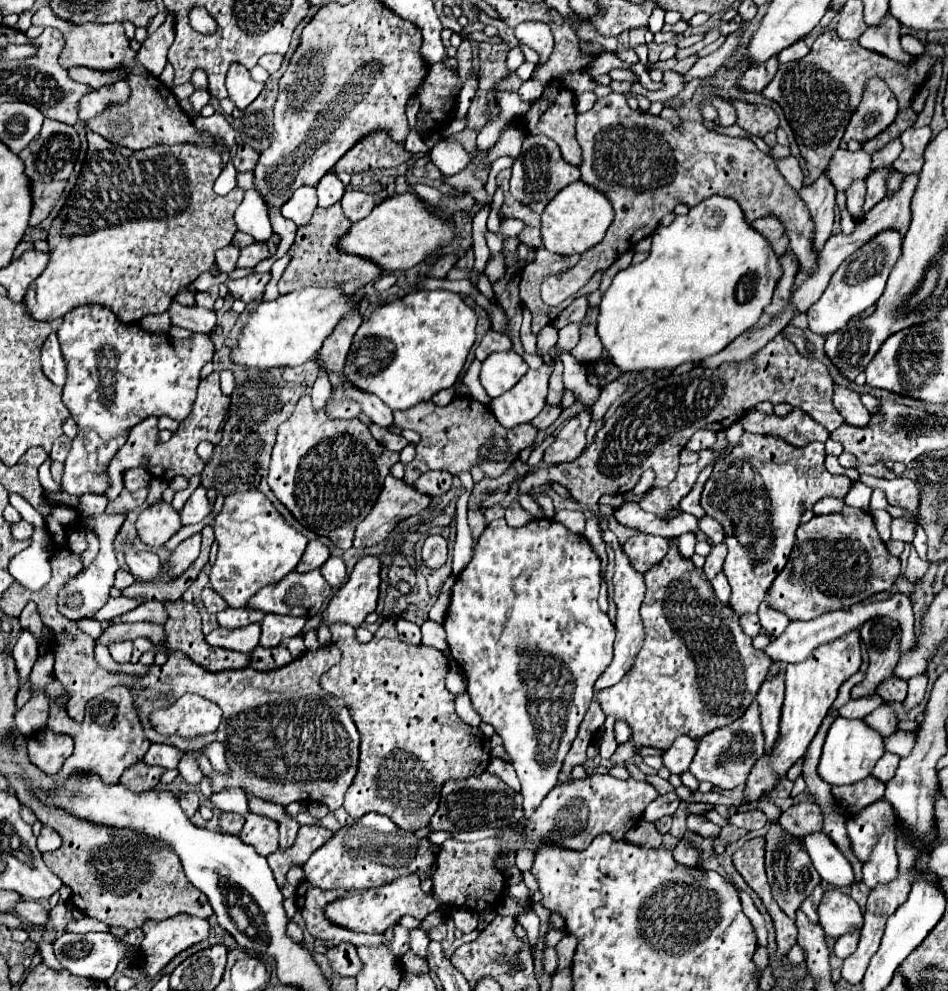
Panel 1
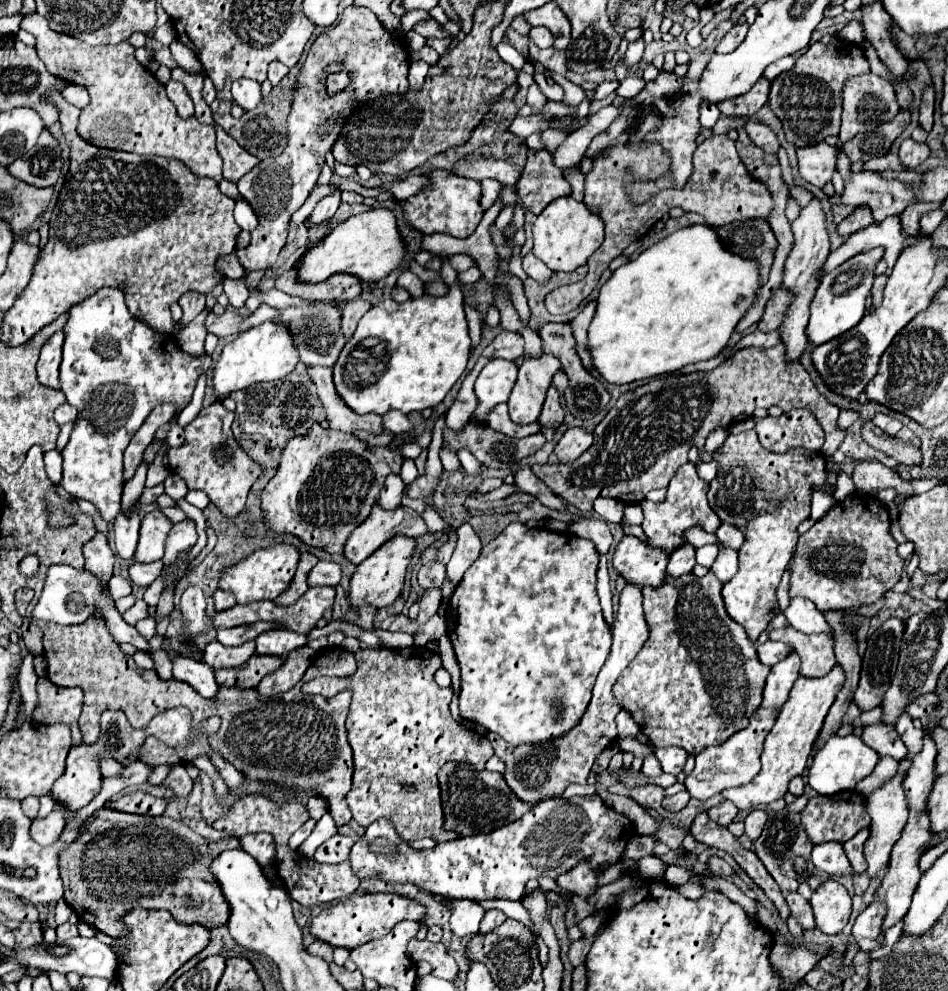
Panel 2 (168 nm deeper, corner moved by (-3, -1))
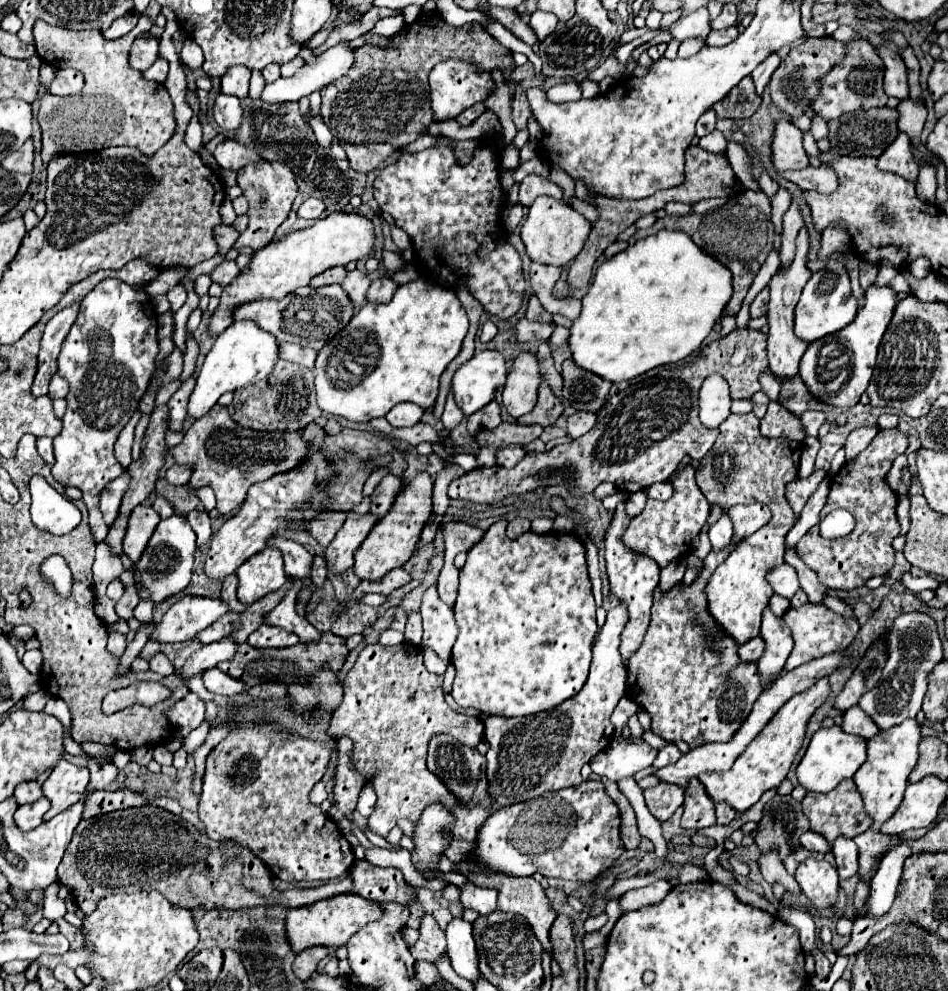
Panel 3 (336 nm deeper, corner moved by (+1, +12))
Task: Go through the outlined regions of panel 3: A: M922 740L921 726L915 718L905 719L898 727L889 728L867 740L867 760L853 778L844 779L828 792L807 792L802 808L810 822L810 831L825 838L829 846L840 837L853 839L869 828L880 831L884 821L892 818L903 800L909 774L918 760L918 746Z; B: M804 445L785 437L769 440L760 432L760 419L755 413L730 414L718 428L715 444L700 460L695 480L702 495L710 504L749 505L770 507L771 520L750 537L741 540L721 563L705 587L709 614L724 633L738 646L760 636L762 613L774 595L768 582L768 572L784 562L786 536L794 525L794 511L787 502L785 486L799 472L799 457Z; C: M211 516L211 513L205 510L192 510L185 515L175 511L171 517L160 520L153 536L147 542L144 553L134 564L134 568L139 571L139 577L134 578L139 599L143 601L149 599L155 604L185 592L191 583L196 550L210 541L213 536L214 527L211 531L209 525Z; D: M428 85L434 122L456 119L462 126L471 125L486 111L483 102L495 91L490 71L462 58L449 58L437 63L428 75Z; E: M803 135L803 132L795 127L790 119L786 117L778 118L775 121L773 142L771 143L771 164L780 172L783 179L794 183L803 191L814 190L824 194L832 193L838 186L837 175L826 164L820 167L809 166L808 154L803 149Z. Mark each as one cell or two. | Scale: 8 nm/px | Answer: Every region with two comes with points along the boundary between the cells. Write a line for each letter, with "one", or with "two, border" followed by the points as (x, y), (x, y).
A: two, border (853, 778), (856, 791), (860, 795), (865, 812), (870, 818), (870, 827)
B: one
C: two, border (185, 515), (186, 521), (195, 532), (195, 543), (198, 546)
D: two, border (482, 104), (480, 102), (473, 104), (463, 110), (456, 118)
E: two, border (808, 166), (794, 169), (780, 172)

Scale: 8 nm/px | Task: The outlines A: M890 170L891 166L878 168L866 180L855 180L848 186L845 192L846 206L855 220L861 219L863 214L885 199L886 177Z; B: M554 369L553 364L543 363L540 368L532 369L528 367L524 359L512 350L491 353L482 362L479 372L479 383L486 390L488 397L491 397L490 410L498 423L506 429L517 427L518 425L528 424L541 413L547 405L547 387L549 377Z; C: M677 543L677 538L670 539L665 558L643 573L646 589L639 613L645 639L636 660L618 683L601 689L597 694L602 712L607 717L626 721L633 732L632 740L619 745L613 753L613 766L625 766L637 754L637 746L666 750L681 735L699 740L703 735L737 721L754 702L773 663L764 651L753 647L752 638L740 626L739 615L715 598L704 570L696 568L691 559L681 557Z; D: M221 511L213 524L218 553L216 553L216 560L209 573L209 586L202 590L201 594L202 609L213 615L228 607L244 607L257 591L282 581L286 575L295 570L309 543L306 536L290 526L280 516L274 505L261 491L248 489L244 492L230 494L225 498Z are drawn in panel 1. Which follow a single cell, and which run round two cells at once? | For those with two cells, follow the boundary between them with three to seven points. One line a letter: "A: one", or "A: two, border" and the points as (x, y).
A: two, border (865, 180), (865, 194), (860, 207), (863, 213)
B: two, border (528, 367), (510, 388), (492, 399)
C: one
D: two, border (208, 587), (219, 596), (229, 606)

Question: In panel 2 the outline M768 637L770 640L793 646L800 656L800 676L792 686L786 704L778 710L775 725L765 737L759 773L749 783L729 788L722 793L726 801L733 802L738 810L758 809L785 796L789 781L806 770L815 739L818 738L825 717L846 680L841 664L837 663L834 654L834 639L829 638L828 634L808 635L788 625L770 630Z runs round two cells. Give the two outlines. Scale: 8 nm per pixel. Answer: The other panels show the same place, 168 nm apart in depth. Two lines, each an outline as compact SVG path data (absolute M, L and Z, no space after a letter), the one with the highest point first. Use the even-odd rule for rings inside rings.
M792 626L769 631L769 639L791 644L800 656L800 675L805 677L825 676L837 663L834 654L834 639L828 634L805 634Z
M838 663L825 676L800 675L797 678L790 691L789 699L778 710L775 725L765 737L759 773L749 783L723 791L722 796L726 798L726 801L733 802L738 810L753 810L761 808L762 805L769 805L785 796L788 792L789 781L806 770L815 739L818 738L825 717L835 702L838 692L841 691L842 684L845 684L845 680L844 671Z

